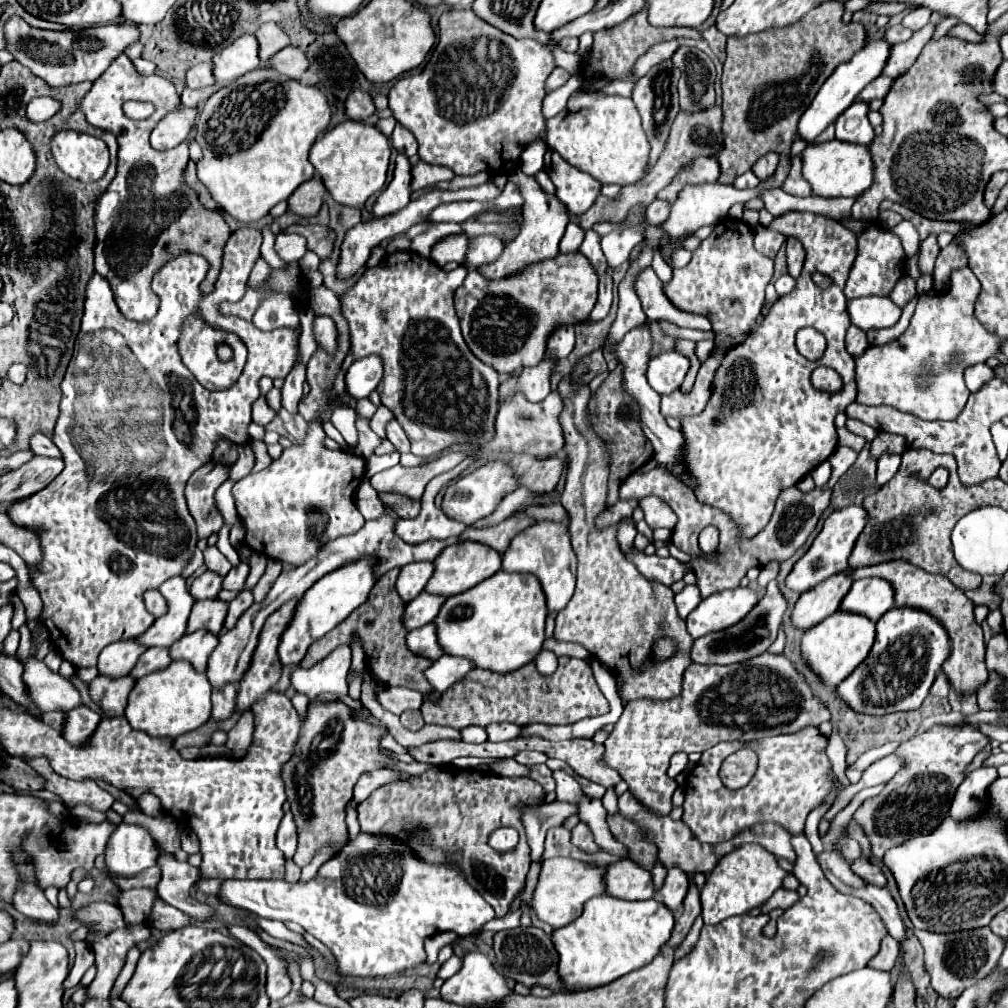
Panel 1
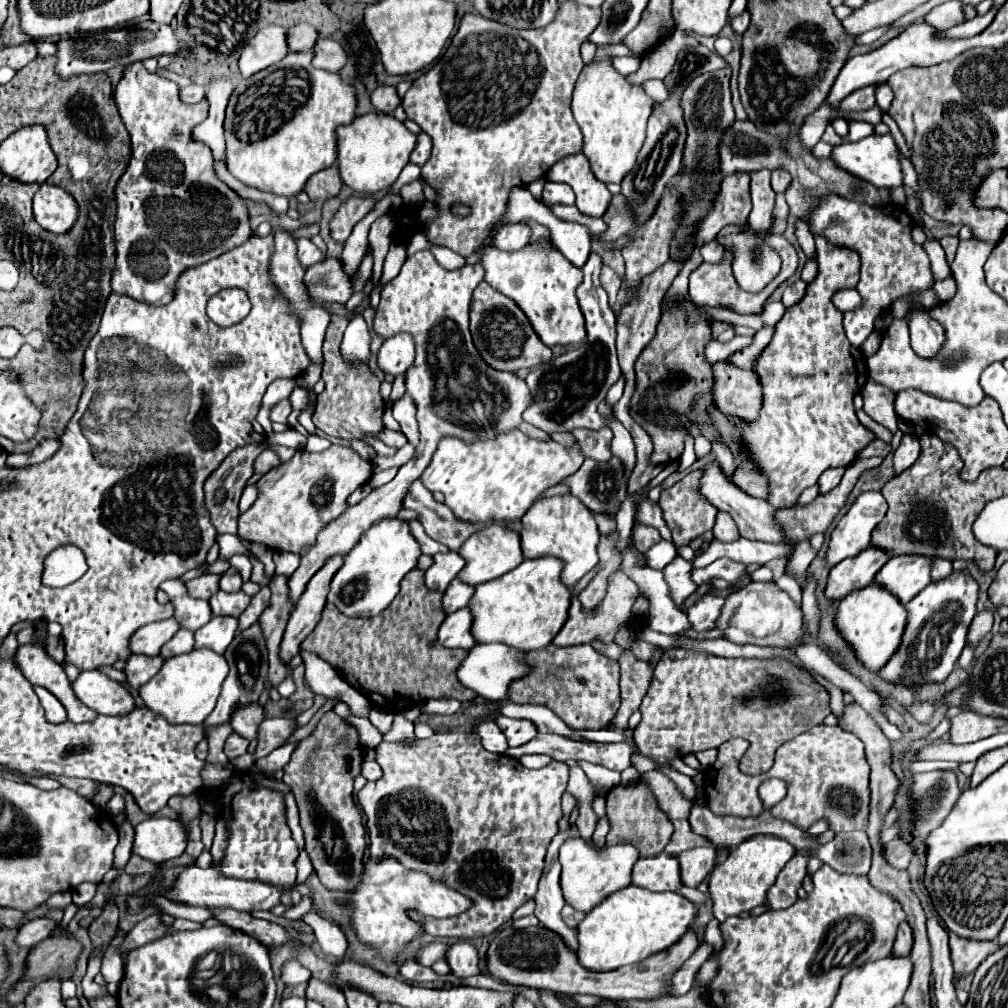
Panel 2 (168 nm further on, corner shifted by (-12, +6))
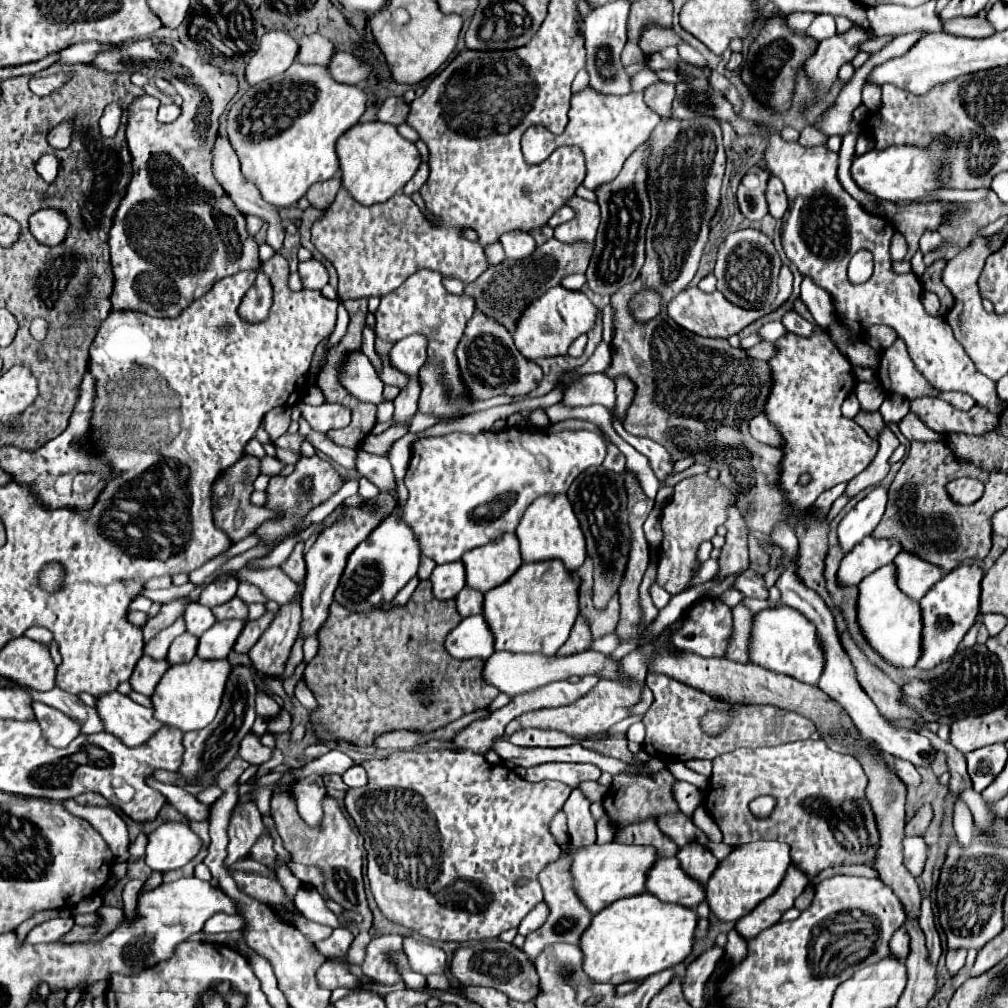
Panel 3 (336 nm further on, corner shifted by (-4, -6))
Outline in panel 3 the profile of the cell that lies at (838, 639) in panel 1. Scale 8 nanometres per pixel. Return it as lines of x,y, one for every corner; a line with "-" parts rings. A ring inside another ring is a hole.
895,564
881,566
871,572
859,584
859,600
857,600
857,616
861,630
869,644
891,664
895,666
915,666
923,654
923,618
919,602
911,600
897,586

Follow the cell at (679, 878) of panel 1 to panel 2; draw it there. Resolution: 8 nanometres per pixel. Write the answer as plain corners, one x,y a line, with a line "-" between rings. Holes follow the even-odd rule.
693,848
689,852
683,852
679,856
683,886
697,888
711,872
713,860
715,860
715,852
711,848

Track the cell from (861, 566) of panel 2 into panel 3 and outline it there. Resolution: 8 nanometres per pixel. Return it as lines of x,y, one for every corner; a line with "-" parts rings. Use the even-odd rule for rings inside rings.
865,536
853,552
849,552
841,560
839,568
839,584
851,586
859,584
869,572
891,564
893,558
901,552
901,544
897,544
895,538
875,538
875,536

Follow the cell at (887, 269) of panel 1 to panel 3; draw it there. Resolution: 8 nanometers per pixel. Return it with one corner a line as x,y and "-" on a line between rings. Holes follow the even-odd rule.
705,76
689,82
675,84
677,94
673,100
673,118
689,120
695,116
713,116
719,122
729,122
737,136
761,134
767,140
765,162
771,174
779,176
789,196
789,210
783,216
781,242
787,258
799,268
801,276
809,276
817,286
831,294
835,314
855,336
863,336
869,326
891,326
899,338
905,340
917,370
939,390
959,390
969,394
977,404
1001,414
995,382
983,376
973,360
965,354
963,346
955,340
951,326
937,316
929,316
919,300
921,284
915,274
895,274
891,270
889,240
895,232
889,220
869,216
857,200
853,200
837,178
837,154
825,146
803,148
799,142
783,140
777,130
769,130
757,122
743,120
735,114
731,102
717,90
-
859,250
869,250
875,260
875,272
865,284
851,284
847,278
847,264

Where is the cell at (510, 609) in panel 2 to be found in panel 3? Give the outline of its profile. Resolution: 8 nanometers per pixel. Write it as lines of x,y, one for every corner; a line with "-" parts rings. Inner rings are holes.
561,560
523,564
505,584
485,592
483,616
495,634
495,650
557,654
579,614
579,582

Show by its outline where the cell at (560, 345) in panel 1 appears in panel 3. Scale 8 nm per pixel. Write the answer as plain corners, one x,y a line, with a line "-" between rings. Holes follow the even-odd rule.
563,286
551,288
547,296
541,296
537,304
531,304
521,316
521,324
517,324
515,346
527,360
549,358
549,356
565,356
567,348
575,338
587,334
595,328
595,322
601,320
601,310
593,306
593,302
583,292
571,292

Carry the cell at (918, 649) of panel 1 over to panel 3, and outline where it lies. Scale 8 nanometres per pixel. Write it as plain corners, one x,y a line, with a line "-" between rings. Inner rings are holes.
957,566
945,578
941,578
923,598
921,612
925,618
923,632
923,658
917,662
919,668
933,668
941,660
951,658
957,652
959,642
967,634
967,630
975,624
979,614
979,594
981,594
981,578
983,570
979,566

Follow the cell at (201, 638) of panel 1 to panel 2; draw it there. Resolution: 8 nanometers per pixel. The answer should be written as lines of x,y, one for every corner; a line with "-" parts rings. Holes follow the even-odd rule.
213,616
203,628
195,632
195,648
209,648
223,654
237,630
237,618

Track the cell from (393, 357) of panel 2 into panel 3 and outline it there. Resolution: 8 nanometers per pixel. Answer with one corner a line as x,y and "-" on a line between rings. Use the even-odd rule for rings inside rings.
411,334
393,346
389,356
397,370
405,372
407,376
415,376
427,360
427,338
421,334

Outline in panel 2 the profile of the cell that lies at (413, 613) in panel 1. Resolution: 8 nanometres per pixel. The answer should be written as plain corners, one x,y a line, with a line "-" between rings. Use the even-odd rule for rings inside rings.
453,580
453,582
449,584
449,588
443,592
443,600
441,600
445,614
455,612
455,610
459,610
459,608
465,608
465,606
469,604
473,592
475,592
473,586
465,584
465,582
461,582
461,580

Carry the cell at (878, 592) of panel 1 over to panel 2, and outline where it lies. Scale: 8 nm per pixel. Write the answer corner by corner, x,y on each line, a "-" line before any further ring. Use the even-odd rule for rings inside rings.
897,556
891,558
875,576
877,584
899,598
901,604
919,594
929,580
929,558
925,556

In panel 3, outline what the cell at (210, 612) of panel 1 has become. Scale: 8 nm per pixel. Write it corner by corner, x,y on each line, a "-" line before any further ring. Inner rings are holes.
235,596
235,598
229,600
227,604
215,606
215,608
213,608
213,614
215,614
217,620
227,620
227,618
247,620
247,604

